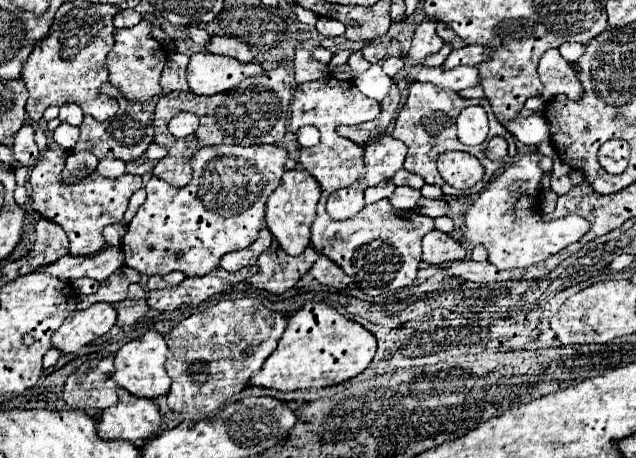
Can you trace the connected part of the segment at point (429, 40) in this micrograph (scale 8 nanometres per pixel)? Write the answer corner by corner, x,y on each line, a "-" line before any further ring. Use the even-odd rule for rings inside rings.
425,21
417,27
417,31
413,35
413,43
405,57
405,63
407,65
423,63
431,53
441,51
441,47
443,47
443,39
435,31
435,21

